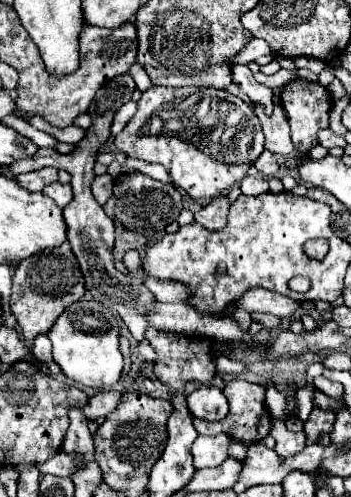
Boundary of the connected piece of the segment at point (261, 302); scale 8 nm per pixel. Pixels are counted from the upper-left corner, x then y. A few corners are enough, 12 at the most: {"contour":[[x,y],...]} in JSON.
{"contour":[[266,289],[246,291],[236,303],[246,311],[292,317],[300,303]]}

